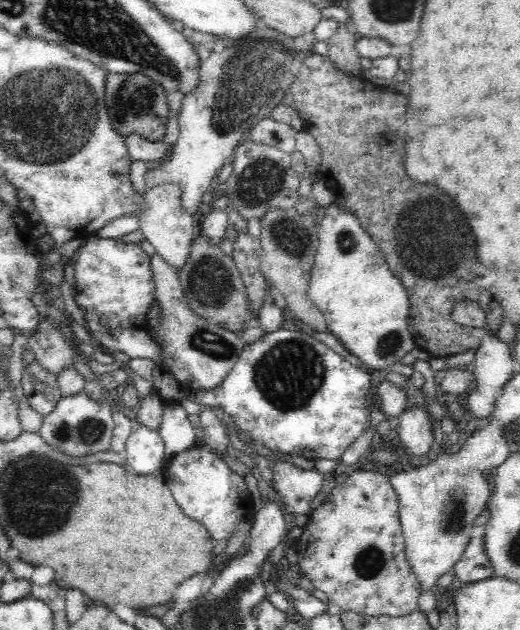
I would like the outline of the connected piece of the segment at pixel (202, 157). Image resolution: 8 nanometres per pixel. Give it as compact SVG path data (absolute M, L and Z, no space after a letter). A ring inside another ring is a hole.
M259 23L246 38L241 38L241 42L226 46L221 52L211 51L209 56L199 59L196 64L196 87L184 96L182 110L178 115L179 138L172 148L173 158L158 169L147 169L143 174L146 190L167 182L174 183L181 188L183 207L187 209L187 213L193 215L201 202L201 196L209 190L213 178L233 159L236 147L261 120L271 117L273 110L284 102L285 94L295 80L295 73L290 67L297 50L295 39L296 36L287 36L284 32ZM269 40L273 40L275 44L267 44Z

